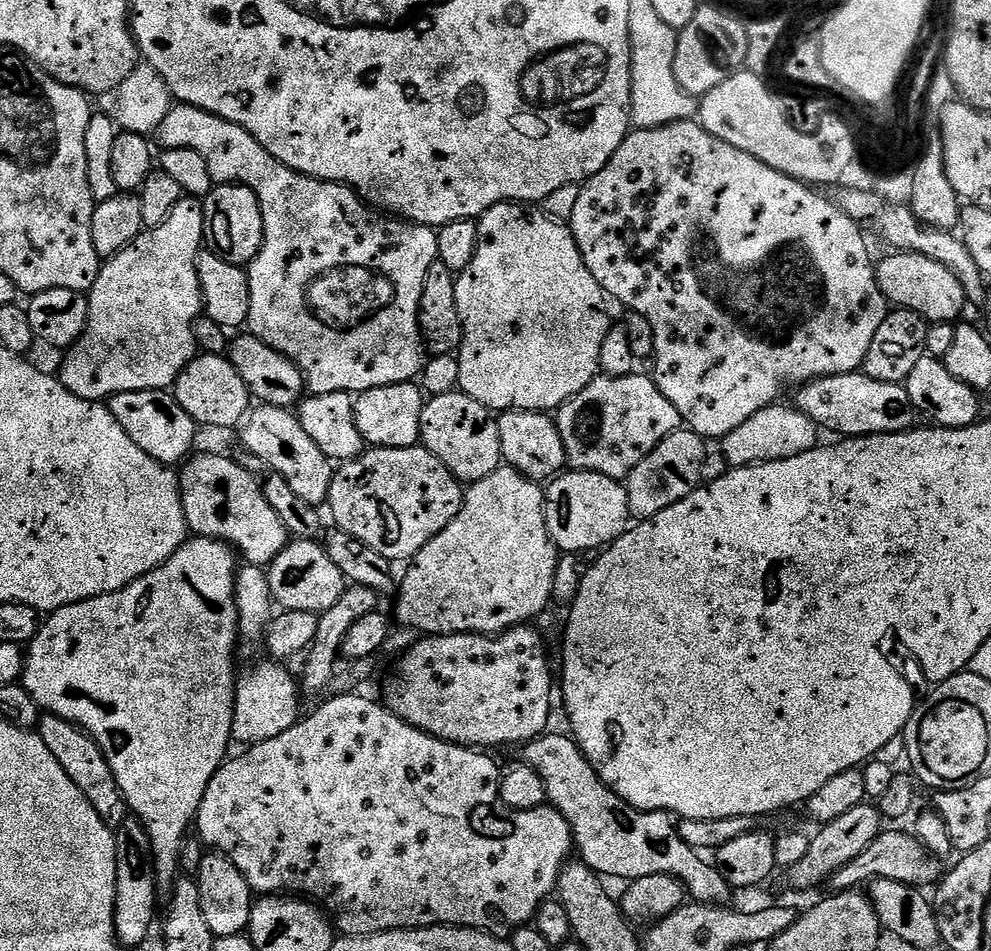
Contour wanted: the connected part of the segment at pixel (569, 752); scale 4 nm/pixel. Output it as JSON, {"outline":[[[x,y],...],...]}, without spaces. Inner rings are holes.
{"outline":[[[545,734],[523,745],[522,758],[546,782],[548,804],[566,818],[579,859],[601,877],[617,876],[623,882],[650,878],[650,874],[676,876],[695,903],[720,906],[730,893],[726,878],[715,863],[708,864],[697,849],[682,842],[679,827],[666,812],[643,812],[632,808],[598,778],[594,766],[582,754],[571,735]]]}

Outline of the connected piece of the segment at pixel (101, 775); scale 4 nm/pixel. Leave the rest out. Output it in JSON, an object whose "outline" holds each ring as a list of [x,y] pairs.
{"outline":[[[51,714],[39,717],[38,731],[42,742],[46,742],[46,746],[50,749],[50,754],[54,754],[62,770],[70,774],[70,782],[74,782],[74,786],[78,786],[78,790],[86,794],[86,802],[90,802],[90,806],[98,810],[98,814],[109,828],[115,830],[119,828],[123,820],[129,819],[128,803],[122,790],[118,790],[114,770],[110,770],[110,762],[106,762],[106,754],[102,754],[94,738],[90,738],[88,733],[83,728],[79,728],[77,724],[71,724],[66,722],[66,718],[58,718]]]}

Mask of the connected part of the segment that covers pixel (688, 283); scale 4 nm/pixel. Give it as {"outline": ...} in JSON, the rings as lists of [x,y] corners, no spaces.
{"outline":[[[695,119],[629,131],[622,146],[614,150],[606,166],[585,180],[581,187],[570,227],[586,262],[586,270],[594,274],[598,286],[611,299],[613,296],[618,303],[625,304],[623,307],[627,311],[640,312],[642,318],[650,322],[650,330],[654,330],[654,379],[658,390],[670,398],[681,421],[691,431],[703,436],[705,441],[716,442],[730,434],[730,430],[738,430],[746,418],[754,418],[758,410],[777,403],[778,398],[783,397],[780,395],[784,388],[791,384],[803,386],[809,380],[823,376],[841,376],[847,372],[861,371],[866,354],[870,354],[870,342],[874,342],[878,326],[882,326],[884,317],[890,311],[890,305],[876,281],[874,260],[868,257],[868,244],[860,233],[861,225],[848,217],[839,203],[832,201],[831,204],[816,192],[819,191],[804,181],[758,162],[758,158],[722,142],[722,138],[714,138],[714,134],[707,132]]]}

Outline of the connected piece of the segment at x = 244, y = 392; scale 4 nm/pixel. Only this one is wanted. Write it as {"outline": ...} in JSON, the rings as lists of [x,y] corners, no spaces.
{"outline":[[[224,354],[197,355],[176,379],[174,395],[182,410],[186,410],[186,414],[203,427],[205,424],[208,428],[235,429],[250,411],[250,393],[246,382],[242,382],[242,374],[234,370],[231,360]]]}

